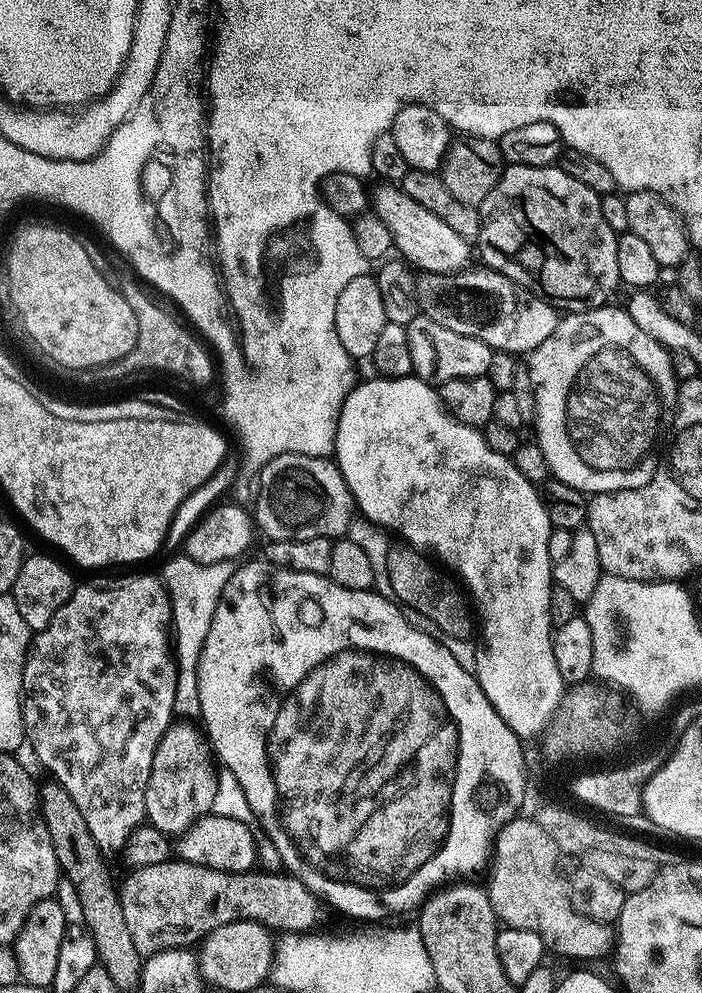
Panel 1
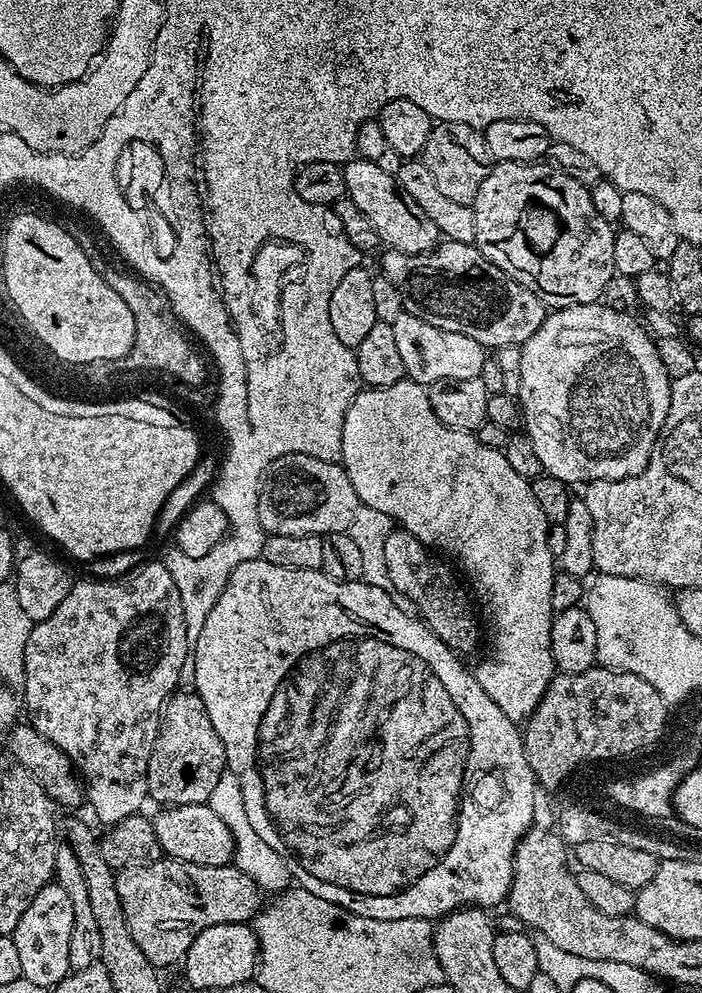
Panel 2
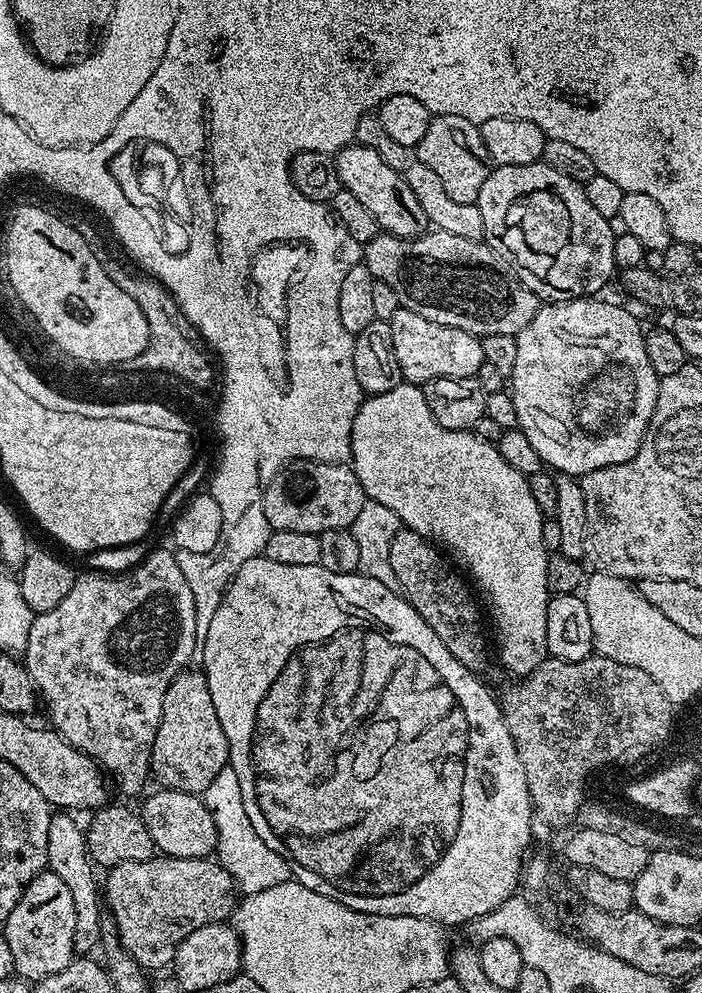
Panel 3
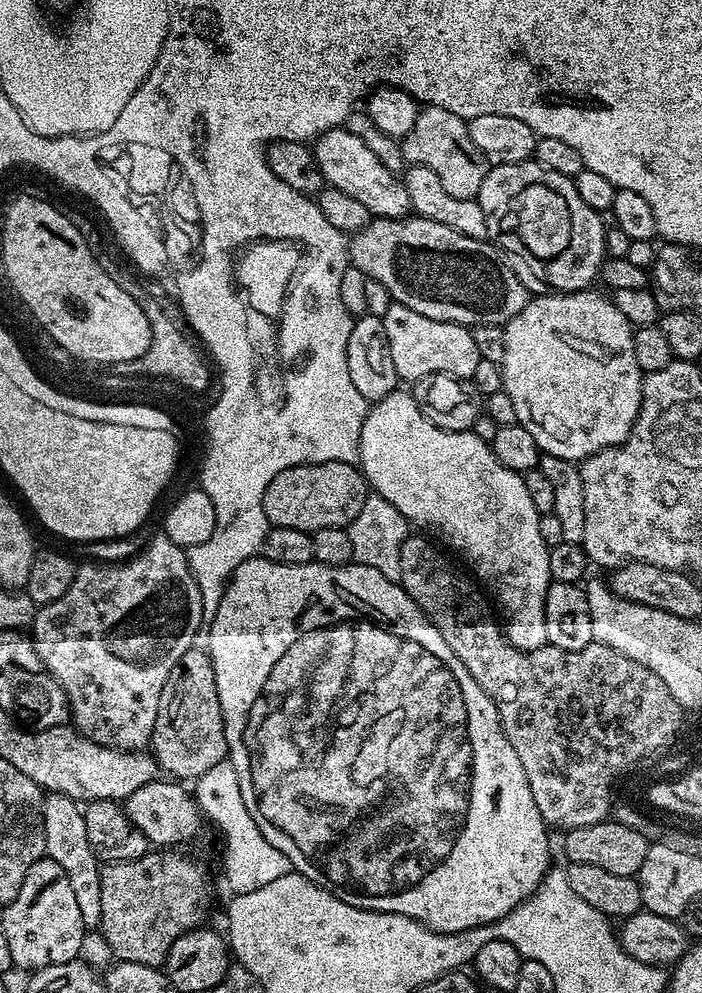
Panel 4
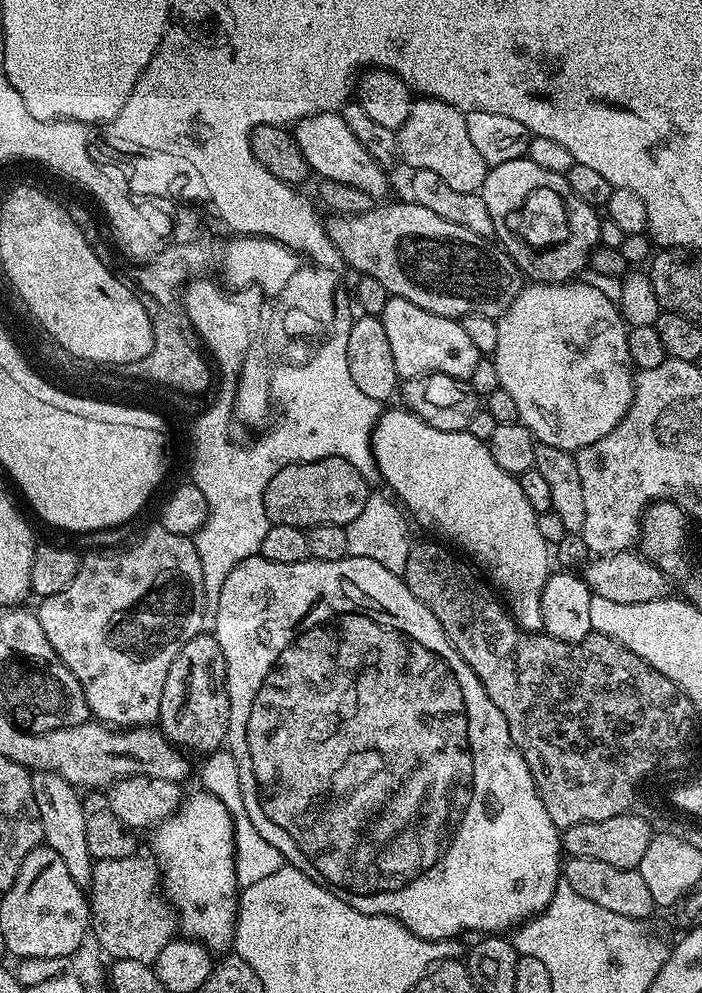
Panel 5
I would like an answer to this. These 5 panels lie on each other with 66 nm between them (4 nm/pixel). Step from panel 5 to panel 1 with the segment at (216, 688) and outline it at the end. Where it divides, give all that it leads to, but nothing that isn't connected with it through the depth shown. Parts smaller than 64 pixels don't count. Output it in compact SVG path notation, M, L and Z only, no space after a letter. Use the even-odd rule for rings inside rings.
M179 722L169 724L166 734L162 734L158 742L158 750L154 750L154 762L150 770L150 782L146 786L146 802L144 803L147 823L165 834L173 834L172 832L182 834L193 821L213 811L217 783L218 764L214 759L214 749L208 736L192 724L179 724Z

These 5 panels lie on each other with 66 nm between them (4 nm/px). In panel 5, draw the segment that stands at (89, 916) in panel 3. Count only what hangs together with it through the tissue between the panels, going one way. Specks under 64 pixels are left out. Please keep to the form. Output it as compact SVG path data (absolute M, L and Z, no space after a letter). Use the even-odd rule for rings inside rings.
M32 772L34 786L34 802L38 802L38 810L42 818L44 831L43 843L62 858L66 870L70 870L70 878L82 886L91 885L93 858L86 846L85 817L81 793L70 782L52 772Z

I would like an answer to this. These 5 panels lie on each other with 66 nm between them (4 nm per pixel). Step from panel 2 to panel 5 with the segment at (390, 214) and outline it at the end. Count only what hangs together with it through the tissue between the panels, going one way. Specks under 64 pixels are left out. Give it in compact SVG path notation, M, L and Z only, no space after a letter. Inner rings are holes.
M339 111L323 112L317 116L308 116L295 125L294 135L309 169L324 180L333 180L339 184L349 184L362 190L368 196L379 198L388 192L388 176L385 169L362 147L362 142L354 138L350 126L346 126Z

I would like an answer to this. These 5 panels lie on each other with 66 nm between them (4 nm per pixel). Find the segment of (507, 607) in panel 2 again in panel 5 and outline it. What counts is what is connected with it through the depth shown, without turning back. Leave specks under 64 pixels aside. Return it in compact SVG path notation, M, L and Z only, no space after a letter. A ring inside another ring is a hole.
M397 406L389 412L388 409L381 411L380 420L372 432L372 453L380 480L392 487L391 495L403 505L407 515L422 527L433 528L441 536L437 536L441 541L457 544L452 546L478 566L483 579L502 597L519 628L526 632L541 631L544 626L541 594L550 575L550 544L544 541L544 532L536 521L539 520L538 514L530 502L526 502L519 479L494 462L487 443L474 438L466 430L434 430L434 426L422 422L422 418L407 408Z

